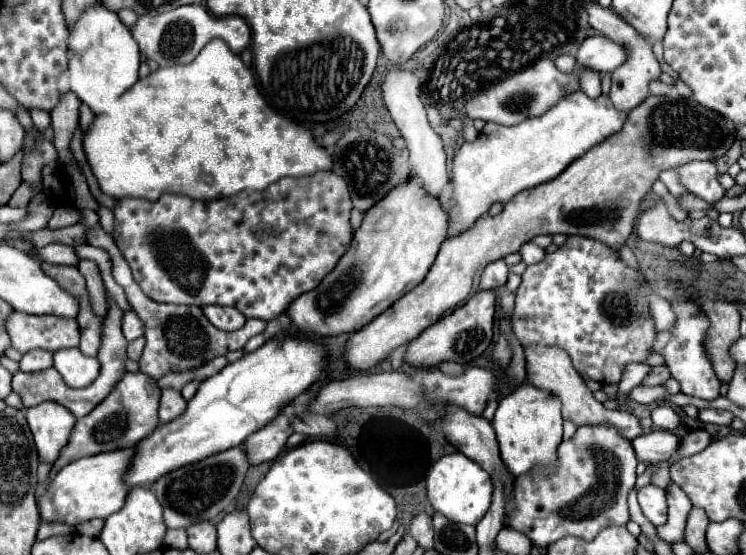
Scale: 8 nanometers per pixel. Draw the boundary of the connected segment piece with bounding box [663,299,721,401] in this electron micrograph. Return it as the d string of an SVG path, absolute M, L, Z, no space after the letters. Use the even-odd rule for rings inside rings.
M677 301L673 305L673 313L675 313L675 325L669 329L671 333L671 341L669 345L663 349L663 357L667 361L667 367L671 371L671 375L679 381L681 391L685 395L691 397L699 397L705 401L713 401L719 397L719 387L721 381L715 377L715 371L707 359L703 341L705 341L705 333L709 329L709 321L707 317L695 307L695 303L691 301Z

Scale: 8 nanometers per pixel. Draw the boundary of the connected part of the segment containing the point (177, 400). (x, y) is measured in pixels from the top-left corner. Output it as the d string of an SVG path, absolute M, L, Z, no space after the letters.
M161 389L161 405L159 405L159 419L161 423L167 423L175 417L179 417L185 411L187 401L181 397L175 389Z

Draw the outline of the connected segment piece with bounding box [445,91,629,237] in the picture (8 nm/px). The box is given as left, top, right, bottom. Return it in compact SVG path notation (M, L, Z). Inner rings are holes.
M575 91L563 95L547 113L529 117L519 125L503 127L485 123L477 139L473 143L463 143L453 159L451 191L445 199L445 211L449 213L447 237L465 233L493 203L507 203L523 189L555 179L573 159L617 133L627 117L629 111L615 109L609 95L589 99L585 93ZM455 205L459 205L459 209L455 209Z

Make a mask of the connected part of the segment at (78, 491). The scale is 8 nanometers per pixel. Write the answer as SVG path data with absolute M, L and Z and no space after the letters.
M119 449L109 453L99 453L91 457L81 457L69 465L65 465L55 479L51 481L49 489L37 499L41 521L47 523L65 523L65 525L77 525L95 517L107 517L113 515L123 507L125 495L129 487L123 483L123 475L129 467L129 459L133 457L133 449Z

